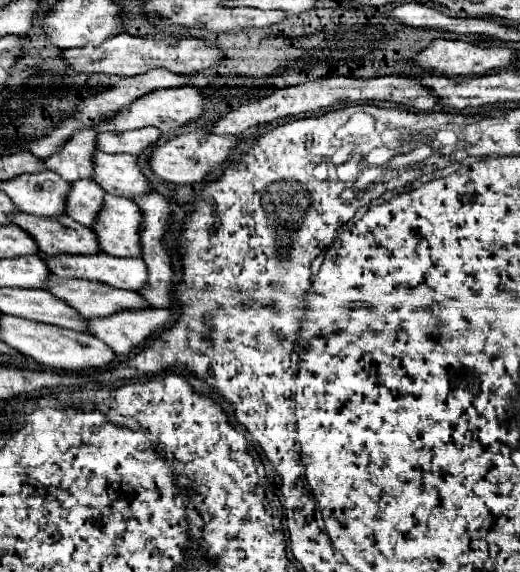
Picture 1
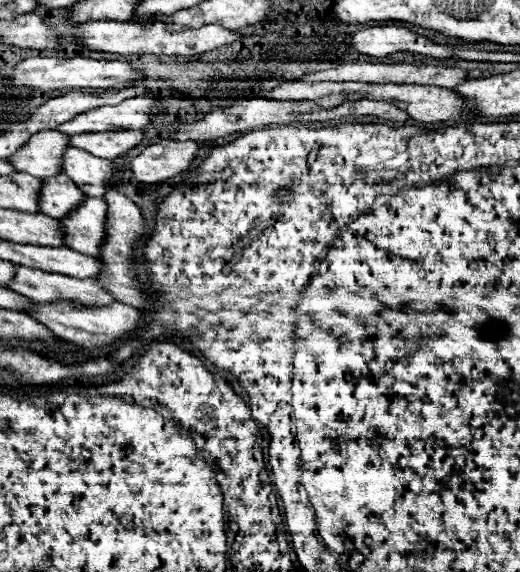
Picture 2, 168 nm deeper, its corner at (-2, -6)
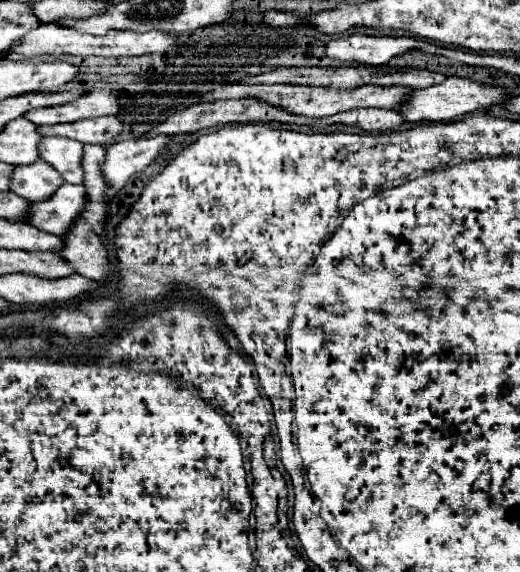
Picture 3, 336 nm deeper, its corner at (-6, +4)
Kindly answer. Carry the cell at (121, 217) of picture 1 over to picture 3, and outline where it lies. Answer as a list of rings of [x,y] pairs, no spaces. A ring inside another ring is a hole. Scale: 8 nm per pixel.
[[[62,184],[44,202],[32,202],[32,226],[62,236],[84,208],[84,186]]]

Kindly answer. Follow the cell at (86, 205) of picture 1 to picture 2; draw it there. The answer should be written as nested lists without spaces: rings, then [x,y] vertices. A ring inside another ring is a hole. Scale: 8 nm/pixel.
[[[60,174],[54,178],[46,178],[42,184],[42,198],[40,198],[40,212],[52,218],[62,220],[74,212],[74,204],[80,204],[86,196],[80,196],[80,188],[68,180],[68,176]]]

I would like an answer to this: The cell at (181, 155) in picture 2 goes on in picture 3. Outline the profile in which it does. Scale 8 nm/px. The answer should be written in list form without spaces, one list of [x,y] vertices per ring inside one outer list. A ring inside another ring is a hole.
[[[156,136],[110,144],[102,162],[102,176],[108,186],[104,194],[106,200],[112,200],[132,174],[142,172],[160,154],[160,148],[166,146],[168,140],[170,136]]]

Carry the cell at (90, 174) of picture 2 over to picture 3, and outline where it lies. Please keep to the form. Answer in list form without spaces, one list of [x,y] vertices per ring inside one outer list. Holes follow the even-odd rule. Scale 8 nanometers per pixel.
[[[42,138],[40,158],[48,162],[68,184],[82,184],[82,144],[68,138]]]

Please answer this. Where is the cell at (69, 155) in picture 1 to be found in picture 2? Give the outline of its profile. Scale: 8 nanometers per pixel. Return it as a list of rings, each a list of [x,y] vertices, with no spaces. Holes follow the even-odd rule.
[[[42,130],[32,136],[32,140],[28,140],[24,148],[20,148],[20,152],[16,152],[8,160],[18,172],[28,172],[44,180],[48,176],[58,176],[64,172],[64,168],[60,168],[60,156],[66,150],[68,136],[64,136],[64,132]]]

